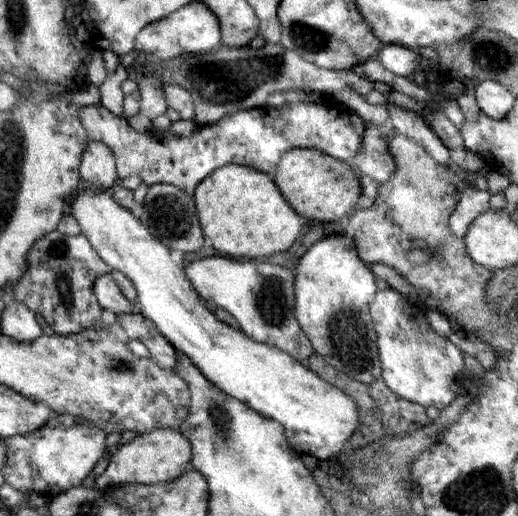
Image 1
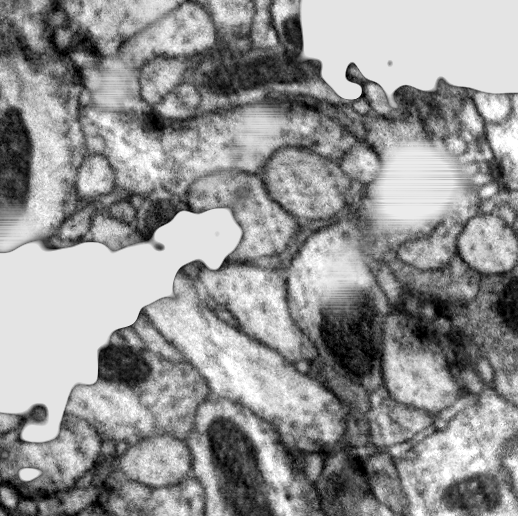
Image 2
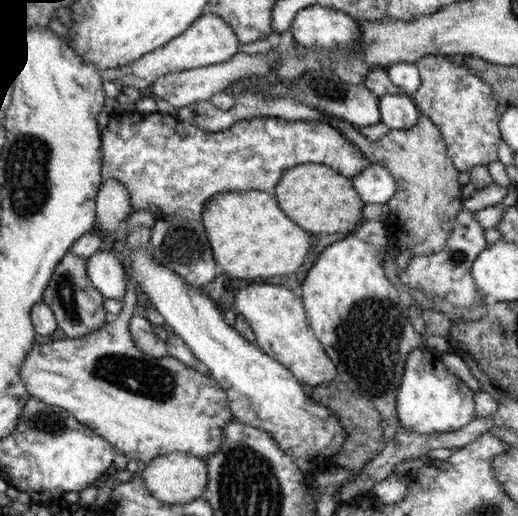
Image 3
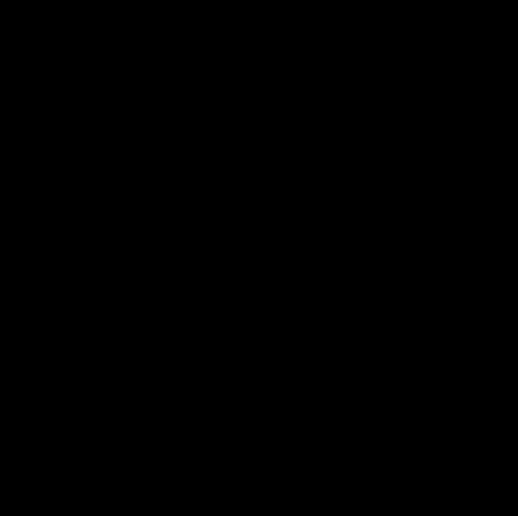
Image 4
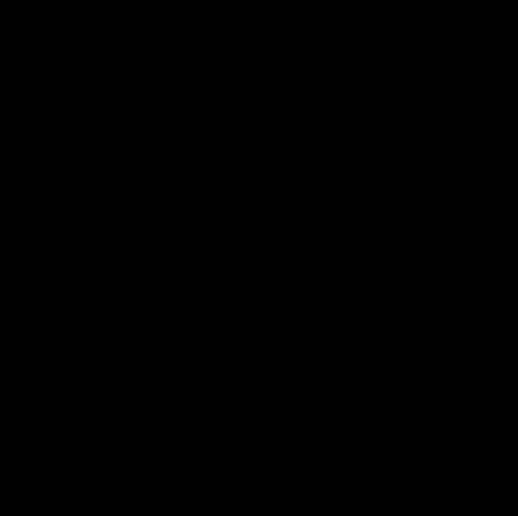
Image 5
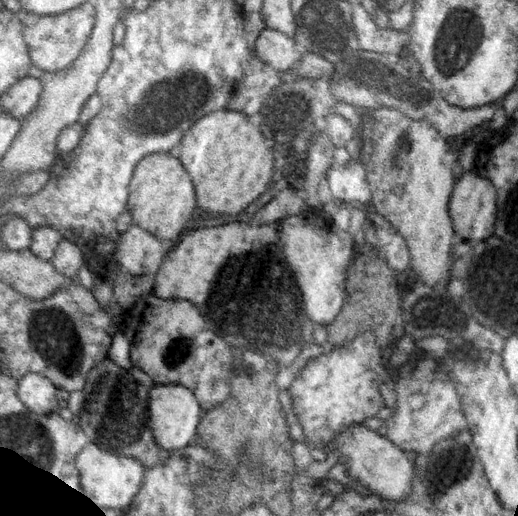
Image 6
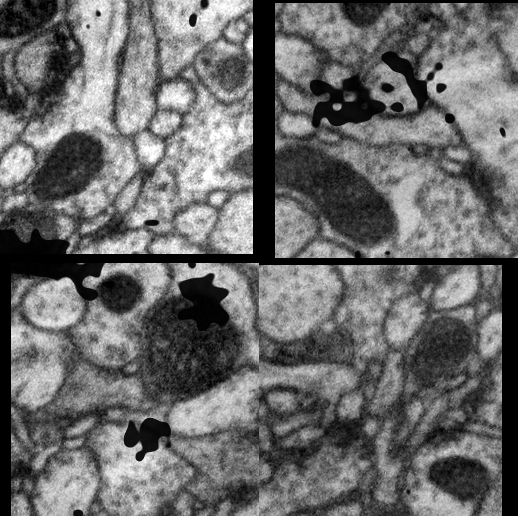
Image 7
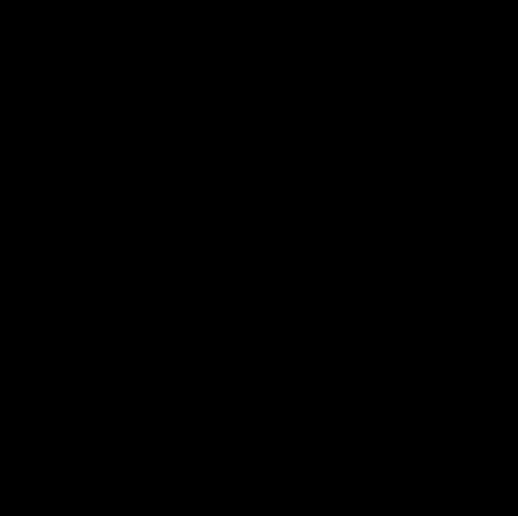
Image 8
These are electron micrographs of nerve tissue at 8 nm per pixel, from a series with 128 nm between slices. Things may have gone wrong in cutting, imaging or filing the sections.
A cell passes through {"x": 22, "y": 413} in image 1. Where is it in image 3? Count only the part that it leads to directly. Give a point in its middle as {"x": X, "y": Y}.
{"x": 51, "y": 166}

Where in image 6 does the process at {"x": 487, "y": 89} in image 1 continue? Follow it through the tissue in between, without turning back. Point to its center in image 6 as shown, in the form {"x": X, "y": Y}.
{"x": 38, "y": 395}

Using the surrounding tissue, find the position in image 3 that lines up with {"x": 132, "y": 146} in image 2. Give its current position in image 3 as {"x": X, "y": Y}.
{"x": 156, "y": 156}

